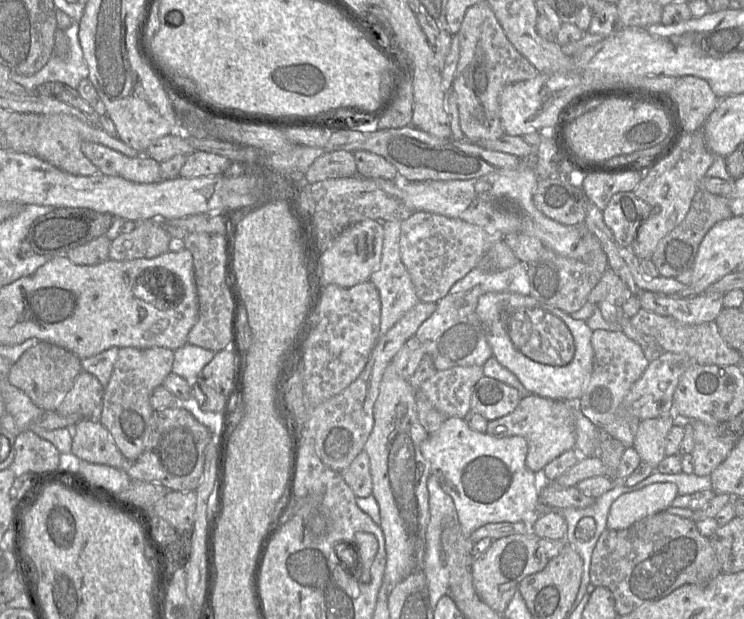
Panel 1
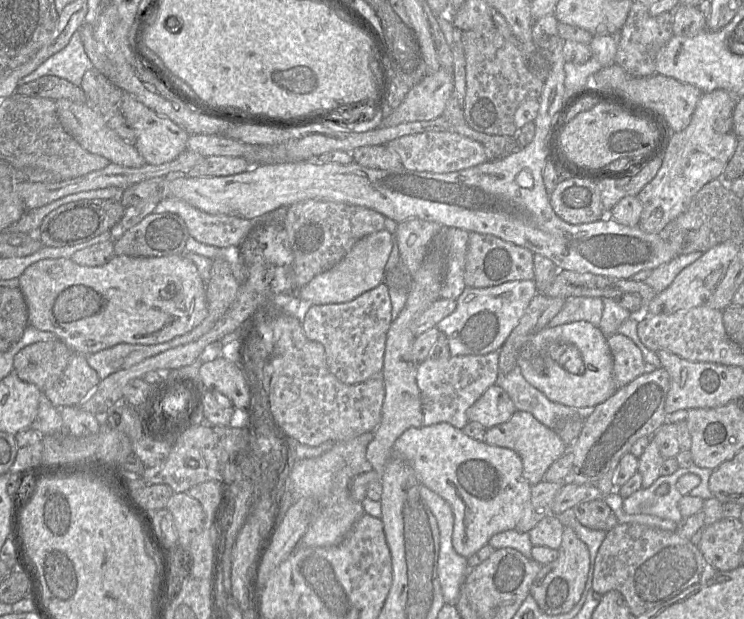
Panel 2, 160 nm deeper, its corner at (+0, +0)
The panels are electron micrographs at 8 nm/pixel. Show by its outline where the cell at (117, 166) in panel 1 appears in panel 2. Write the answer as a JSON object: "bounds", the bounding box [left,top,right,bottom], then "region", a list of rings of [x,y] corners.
{"bounds":[55,99,146,167],"region":[[[69,99],[55,100],[58,119],[63,128],[87,151],[101,155],[111,163],[126,167],[140,167],[146,160],[133,143],[122,139],[107,124],[107,118],[88,103],[77,103]]]}

